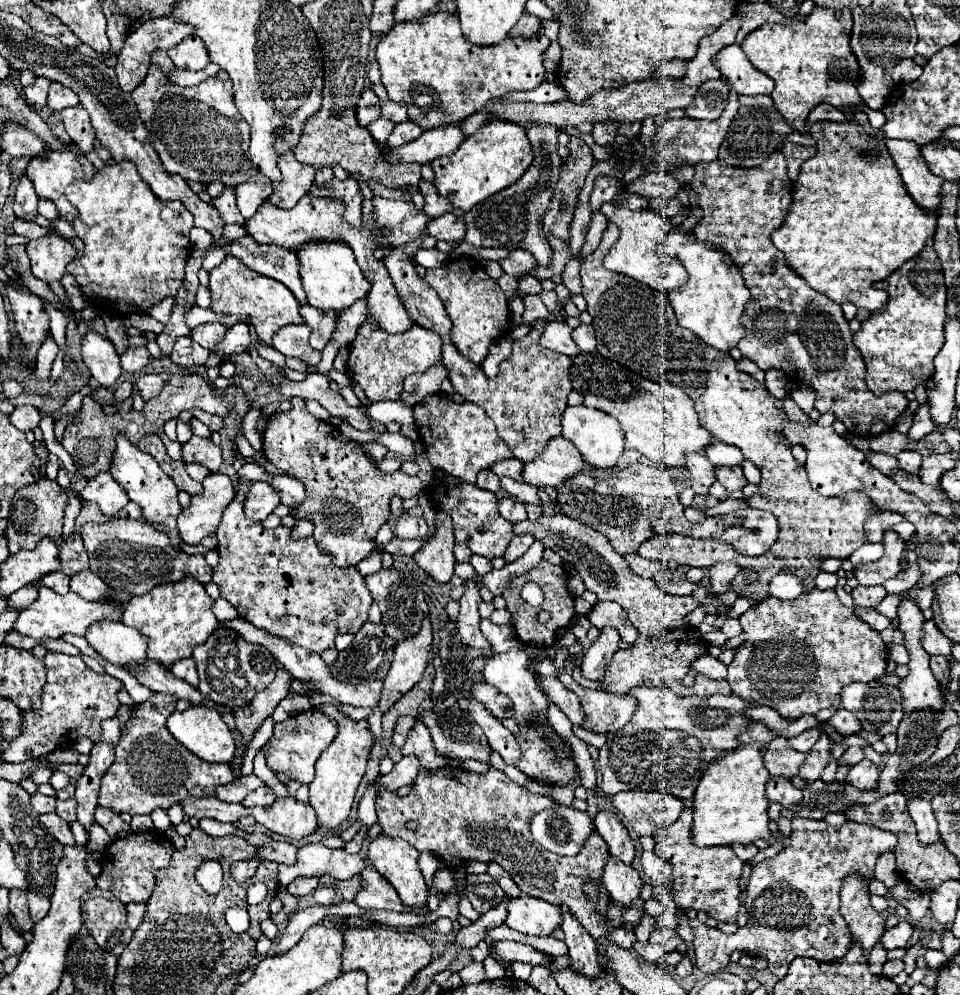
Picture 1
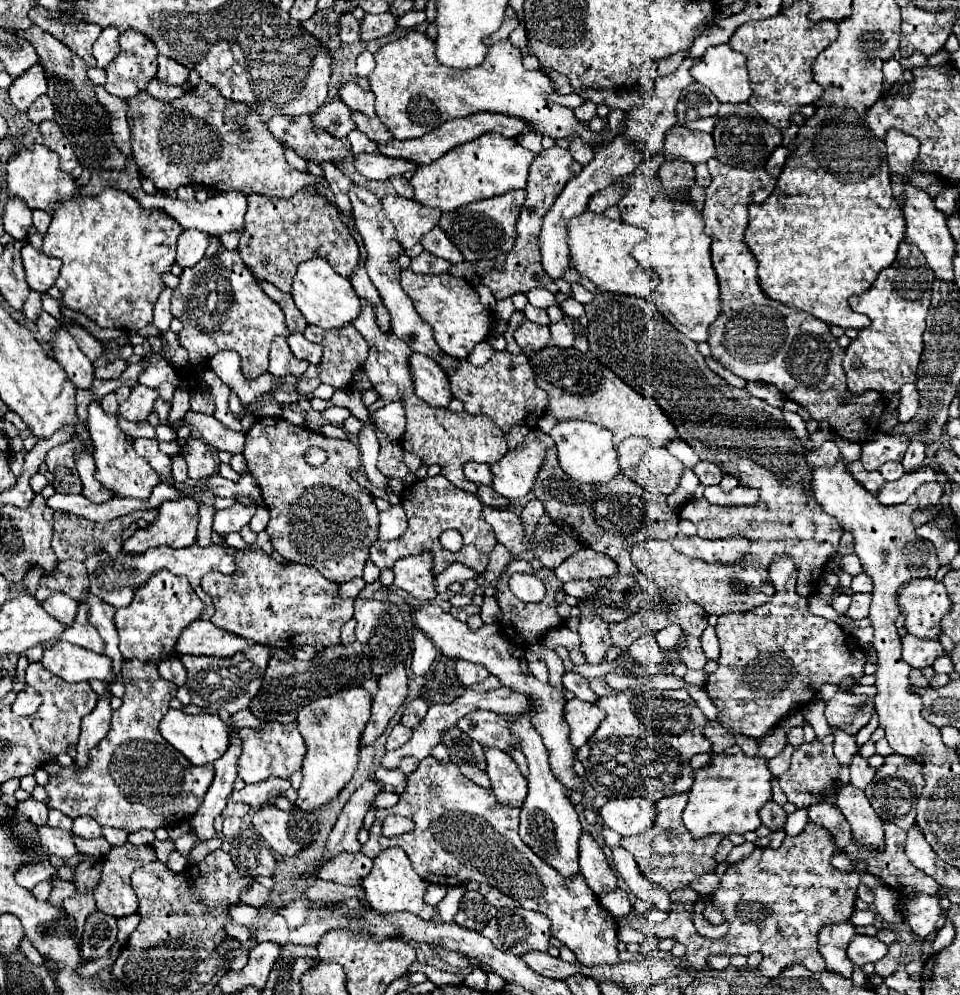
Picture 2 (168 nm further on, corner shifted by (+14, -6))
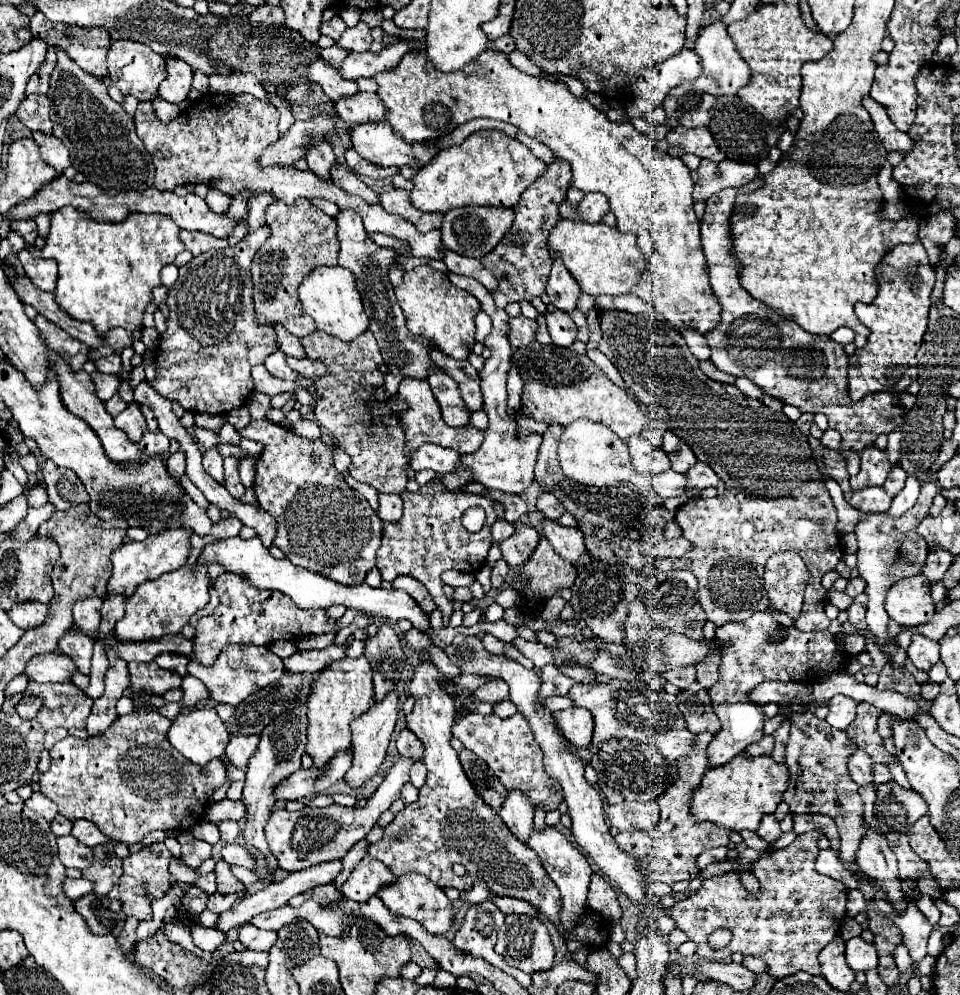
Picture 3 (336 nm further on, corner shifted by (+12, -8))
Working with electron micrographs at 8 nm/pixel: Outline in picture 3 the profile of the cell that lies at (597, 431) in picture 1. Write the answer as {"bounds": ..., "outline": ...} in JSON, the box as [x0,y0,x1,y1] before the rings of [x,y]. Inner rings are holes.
{"bounds":[558,420,632,486],"outline":[[[576,420],[564,428],[558,446],[558,458],[564,474],[586,486],[616,486],[632,480],[628,446],[608,426],[592,420]]]}

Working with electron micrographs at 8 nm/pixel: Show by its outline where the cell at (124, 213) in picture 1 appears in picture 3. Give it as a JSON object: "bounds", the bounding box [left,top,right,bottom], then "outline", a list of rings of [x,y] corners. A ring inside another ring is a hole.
{"bounds":[42,206,184,336],"outline":[[[64,206],[52,214],[52,228],[46,236],[46,246],[42,248],[42,258],[54,258],[58,262],[58,286],[54,290],[56,302],[72,318],[94,324],[96,332],[102,336],[106,330],[122,326],[130,332],[142,330],[142,316],[152,302],[152,290],[160,286],[160,270],[174,262],[174,258],[184,250],[180,240],[180,228],[162,214],[138,214],[130,212],[122,222],[98,222],[86,212],[72,206]]]}

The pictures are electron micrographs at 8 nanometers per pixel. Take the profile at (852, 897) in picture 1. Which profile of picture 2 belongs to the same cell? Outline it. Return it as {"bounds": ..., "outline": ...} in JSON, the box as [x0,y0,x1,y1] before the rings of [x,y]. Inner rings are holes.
{"bounds":[820,922,856,978],"outline":[[[842,922],[842,924],[832,924],[826,926],[820,932],[820,954],[826,962],[826,970],[842,974],[844,978],[852,976],[854,964],[846,956],[846,948],[850,940],[856,936],[854,924],[852,922]]]}

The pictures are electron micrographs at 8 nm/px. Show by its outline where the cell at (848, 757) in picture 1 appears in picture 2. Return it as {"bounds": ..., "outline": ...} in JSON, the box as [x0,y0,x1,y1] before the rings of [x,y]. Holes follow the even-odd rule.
{"bounds":[850,754,876,788],"outline":[[[856,754],[852,758],[852,764],[850,764],[850,778],[852,778],[852,784],[858,786],[858,788],[866,788],[870,784],[870,780],[874,778],[876,770],[872,770],[866,762],[866,758],[862,758],[860,754]]]}

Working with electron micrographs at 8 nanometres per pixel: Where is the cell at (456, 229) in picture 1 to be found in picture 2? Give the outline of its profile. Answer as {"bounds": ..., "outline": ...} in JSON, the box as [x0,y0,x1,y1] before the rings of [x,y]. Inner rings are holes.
{"bounds":[420,226,464,264],"outline":[[[440,226],[432,228],[428,234],[422,236],[420,244],[424,246],[424,250],[440,256],[440,258],[446,258],[448,262],[452,264],[458,264],[458,262],[464,262],[464,256],[460,254],[460,250],[448,240],[448,236],[442,232]]]}

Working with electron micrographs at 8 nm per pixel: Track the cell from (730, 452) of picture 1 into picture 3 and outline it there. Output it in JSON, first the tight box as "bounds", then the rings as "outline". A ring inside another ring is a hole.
{"bounds":[662,432,697,472],"outline":[[[672,432],[664,434],[662,450],[668,454],[668,458],[672,462],[672,470],[676,470],[676,472],[688,472],[697,462],[690,446]]]}

